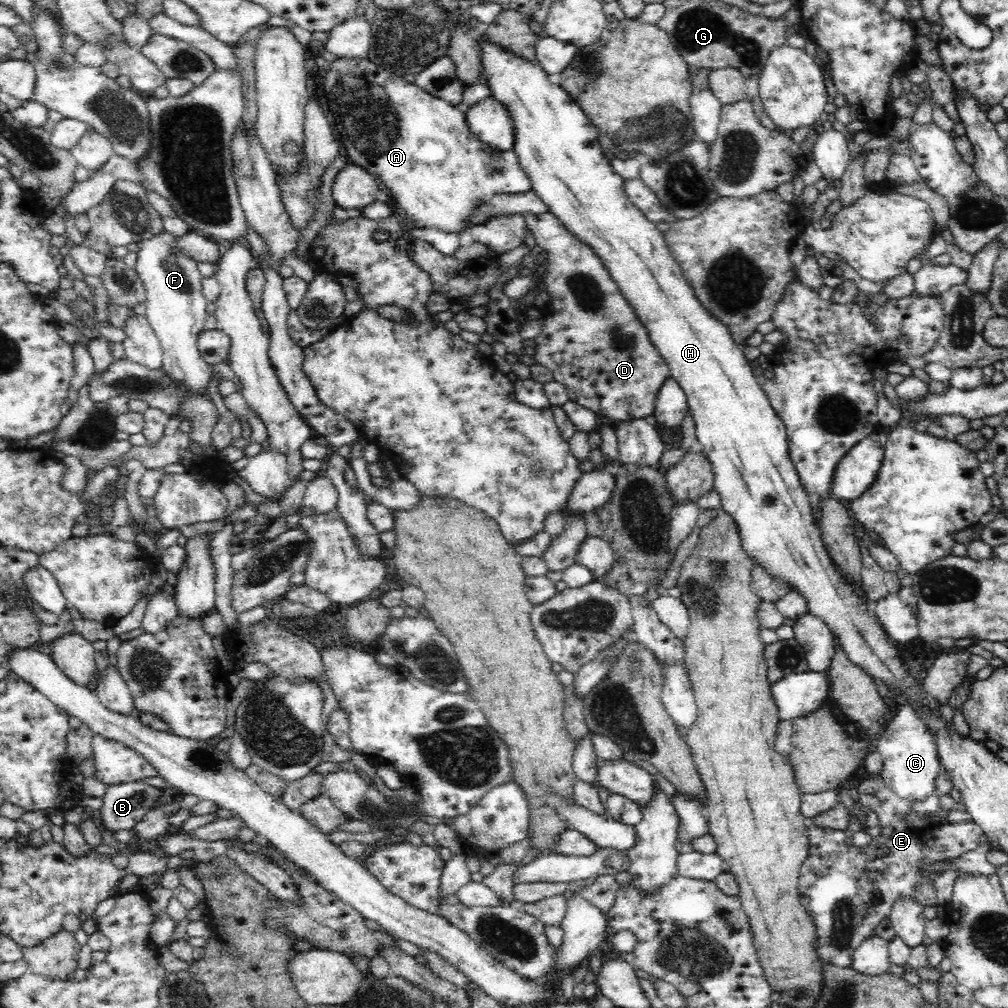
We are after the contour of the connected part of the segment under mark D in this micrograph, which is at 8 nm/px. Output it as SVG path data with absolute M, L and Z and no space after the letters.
M550 212L526 214L523 218L535 238L535 244L542 248L539 258L545 267L541 290L550 296L544 309L542 331L535 338L536 362L552 371L554 381L565 385L569 400L598 416L607 417L613 423L652 417L658 389L669 378L671 370L650 340L649 330L637 317L634 307L624 297L592 247L570 233Z

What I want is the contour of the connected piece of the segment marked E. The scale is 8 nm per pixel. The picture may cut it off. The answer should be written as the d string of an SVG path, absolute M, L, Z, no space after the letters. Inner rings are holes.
M864 779L857 787L857 789L859 792L859 801L876 812L879 818L881 835L879 835L878 838L873 837L872 842L870 842L870 844L867 846L848 846L844 844L846 836L843 830L834 830L834 828L822 828L820 826L810 824L808 828L808 842L810 843L810 848L808 856L801 864L800 878L798 882L798 890L801 895L802 905L806 911L812 915L812 919L814 919L814 927L816 927L816 950L818 951L820 958L823 960L824 964L832 964L834 966L846 968L850 967L852 964L852 956L854 954L854 950L858 948L859 944L862 944L862 940L866 940L866 938L870 938L870 936L875 935L876 926L880 924L880 920L882 920L882 918L890 916L890 911L892 911L894 904L898 903L898 900L914 900L918 902L918 904L922 905L922 907L938 905L937 893L936 889L934 888L934 880L936 878L929 878L929 872L933 869L933 866L938 861L958 858L958 856L962 856L962 854L970 852L970 850L974 850L974 848L978 848L978 846L982 846L982 844L988 845L990 843L988 835L986 835L986 833L984 833L982 830L982 827L978 826L978 824L976 824L974 821L970 822L969 824L950 824L945 819L939 820L938 818L934 817L932 813L928 813L928 820L924 819L925 814L918 814L917 812L913 812L913 810L911 810L911 804L913 802L900 798L895 794L893 790L890 790L890 788L884 784L882 779ZM920 859L928 859L928 863L930 863L930 870L921 870L921 868L919 868Z

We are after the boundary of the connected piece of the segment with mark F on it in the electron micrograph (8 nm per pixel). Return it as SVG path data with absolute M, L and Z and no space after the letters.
M166 229L152 238L140 239L137 260L134 269L140 275L146 291L146 313L145 316L158 335L162 350L162 369L170 379L174 379L178 385L184 383L188 396L178 404L181 414L177 418L191 422L190 433L191 444L208 444L209 450L206 456L216 456L217 450L213 447L210 434L218 424L220 416L216 411L214 402L208 396L208 384L212 368L202 360L201 352L197 347L197 338L204 331L208 304L203 294L201 274L196 266L196 261L188 255L180 254L175 248L176 242L181 236L174 235Z

